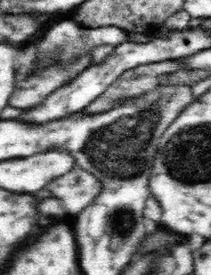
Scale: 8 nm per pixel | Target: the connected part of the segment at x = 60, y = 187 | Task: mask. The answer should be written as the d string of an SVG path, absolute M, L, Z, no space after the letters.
M81 167L47 185L53 197L63 203L66 215L77 215L100 197L103 191L101 180Z

